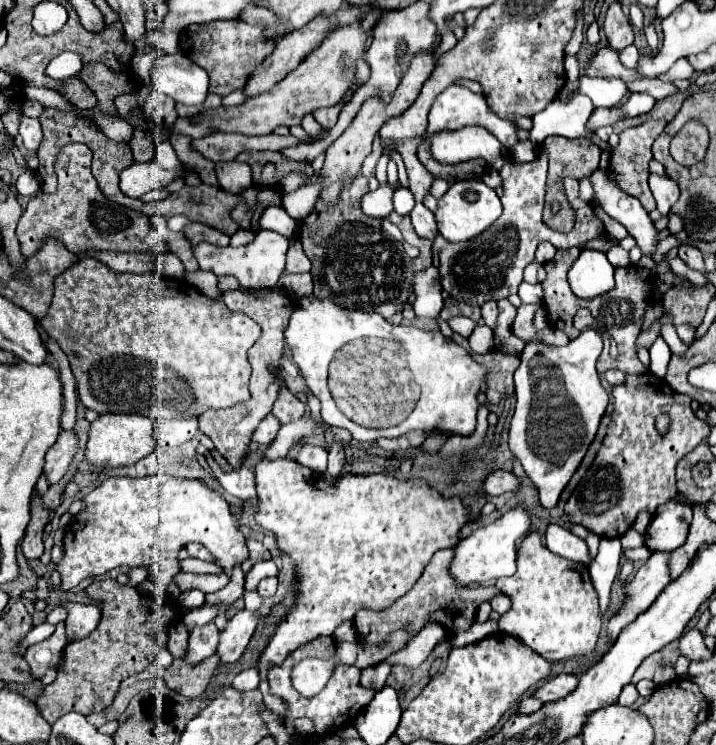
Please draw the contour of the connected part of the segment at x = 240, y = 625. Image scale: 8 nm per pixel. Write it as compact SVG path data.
M240 610L228 620L226 628L220 632L220 642L216 648L220 666L234 664L244 654L248 640L252 638L252 634L256 630L258 620L260 620L260 614L254 614L248 610Z

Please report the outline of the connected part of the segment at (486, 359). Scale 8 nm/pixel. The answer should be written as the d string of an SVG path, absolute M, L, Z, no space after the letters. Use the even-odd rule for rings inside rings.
M454 334L452 340L454 340L456 344L460 344L462 348L466 348L468 354L470 354L474 360L478 360L478 362L490 372L490 376L488 376L488 380L486 380L486 396L488 396L488 402L498 404L504 396L512 396L512 392L514 392L512 374L514 374L514 370L516 370L518 364L520 364L520 358L518 358L518 356L502 354L502 352L498 352L498 350L492 350L492 352L480 356L480 354L474 354L474 352L470 350L466 338Z

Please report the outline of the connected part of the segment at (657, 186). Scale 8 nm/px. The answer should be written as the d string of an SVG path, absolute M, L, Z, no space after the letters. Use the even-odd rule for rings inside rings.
M650 174L648 178L648 186L654 194L656 200L656 208L662 216L666 216L672 208L672 204L678 200L678 184L666 176L658 176L658 174Z

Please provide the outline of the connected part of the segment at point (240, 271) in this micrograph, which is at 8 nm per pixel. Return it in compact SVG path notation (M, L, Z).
M272 230L256 232L254 240L240 248L220 248L214 244L196 244L194 256L202 270L210 270L216 276L234 276L245 289L261 290L276 285L282 272L285 270L286 253L288 251L288 238L280 236Z

